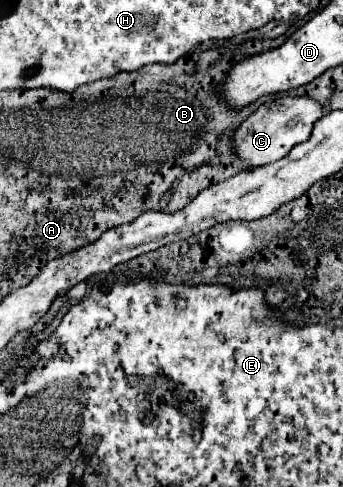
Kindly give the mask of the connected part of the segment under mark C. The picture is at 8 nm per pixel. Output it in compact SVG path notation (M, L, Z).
M283 96L277 98L271 104L263 104L259 106L235 132L235 140L231 142L235 156L241 164L247 164L247 168L255 168L255 166L263 166L269 162L279 160L281 156L287 156L287 152L295 146L305 142L311 136L311 128L313 124L323 116L323 108L319 108L319 104L315 104L315 100L307 98L307 96Z

